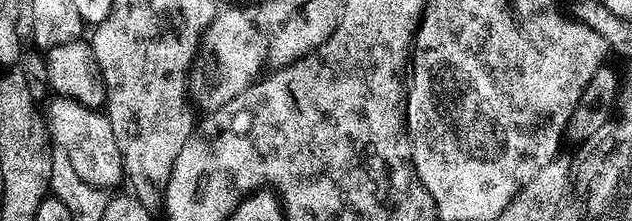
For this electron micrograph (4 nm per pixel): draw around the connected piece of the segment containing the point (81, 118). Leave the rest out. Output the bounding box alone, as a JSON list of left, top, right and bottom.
[46,101,124,189]

